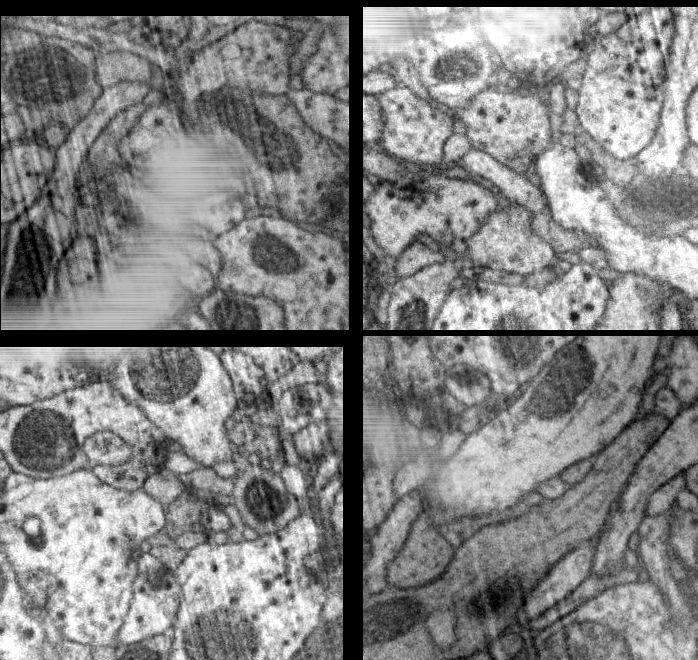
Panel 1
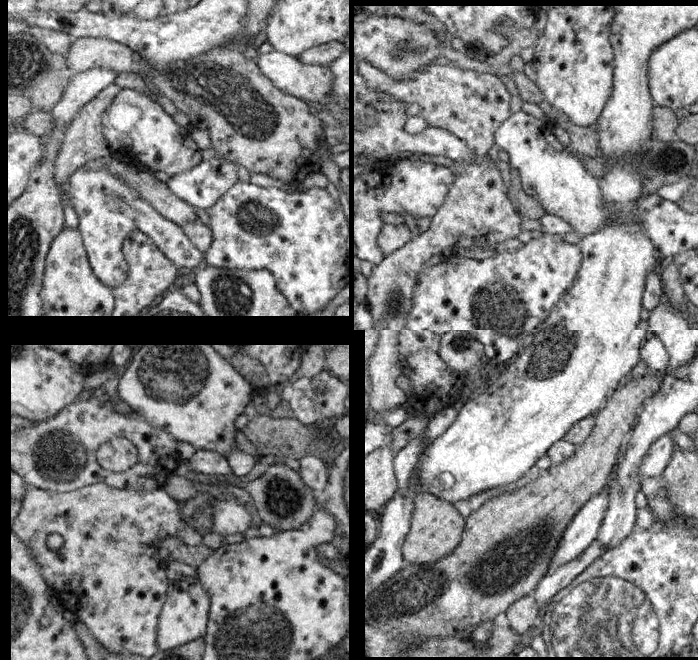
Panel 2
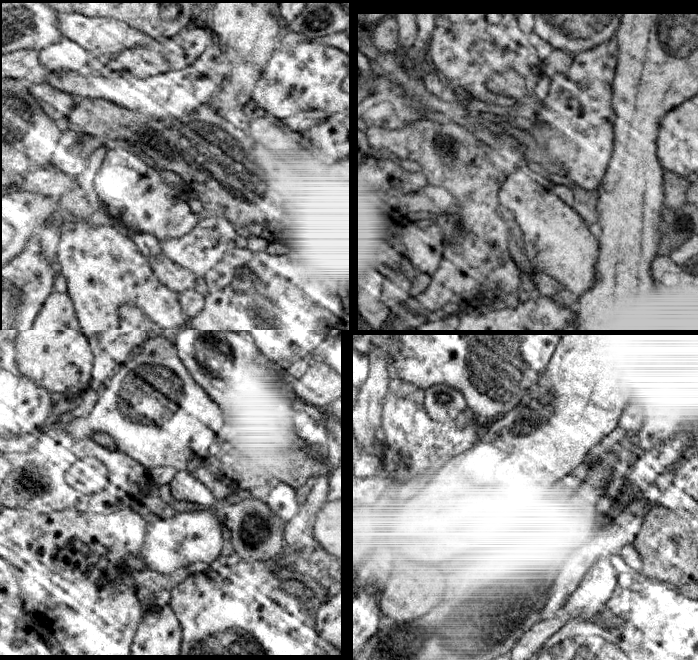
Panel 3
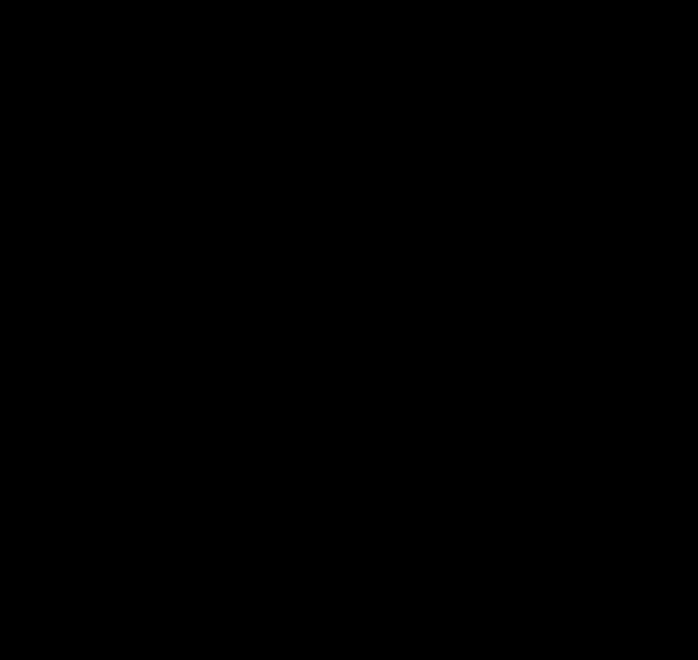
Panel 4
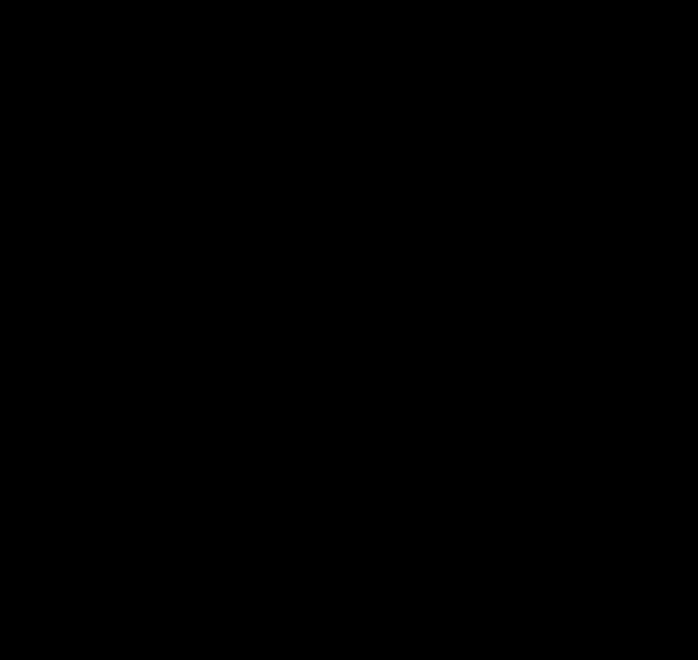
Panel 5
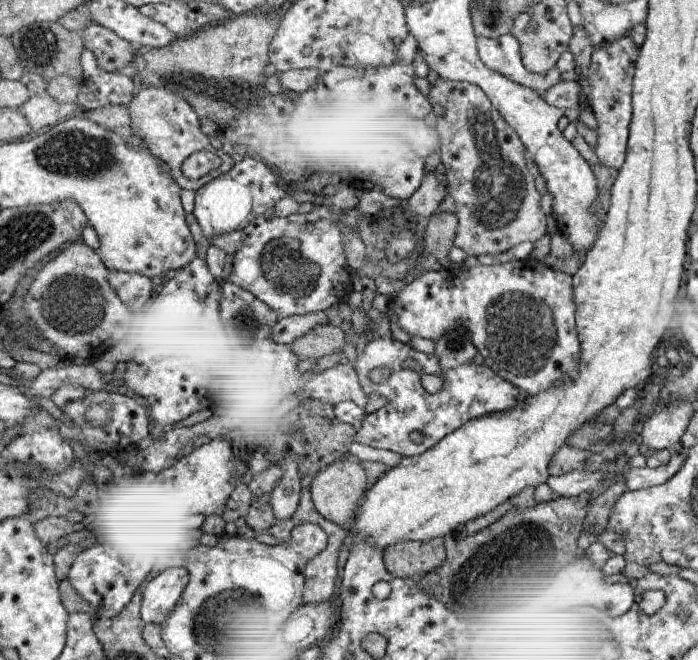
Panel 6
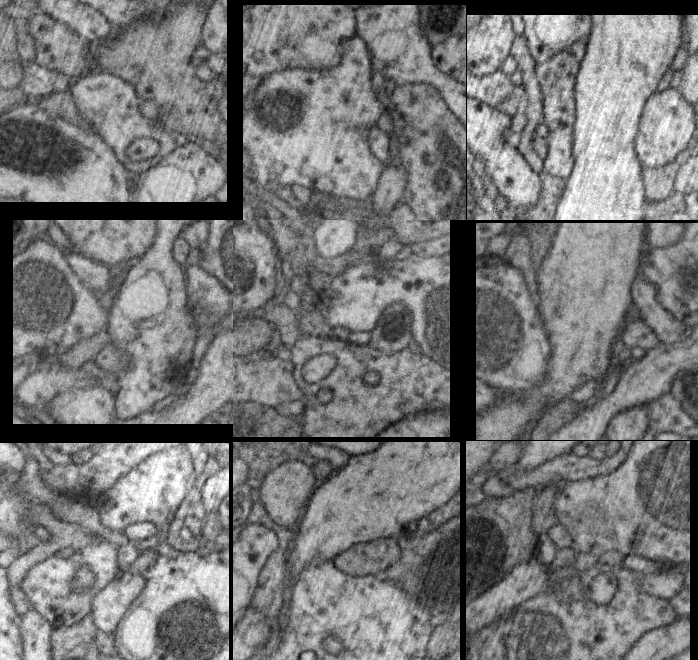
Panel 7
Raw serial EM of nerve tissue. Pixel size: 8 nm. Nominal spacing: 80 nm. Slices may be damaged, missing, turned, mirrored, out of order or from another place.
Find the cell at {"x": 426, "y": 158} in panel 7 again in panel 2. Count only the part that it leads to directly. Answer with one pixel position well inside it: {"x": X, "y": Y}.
{"x": 473, "y": 105}

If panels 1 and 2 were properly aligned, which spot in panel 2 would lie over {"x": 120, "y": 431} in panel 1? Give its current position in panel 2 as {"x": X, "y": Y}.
{"x": 133, "y": 440}

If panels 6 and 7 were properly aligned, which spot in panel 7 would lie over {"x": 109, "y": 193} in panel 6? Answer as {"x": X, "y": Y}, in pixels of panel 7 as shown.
{"x": 50, "y": 182}

